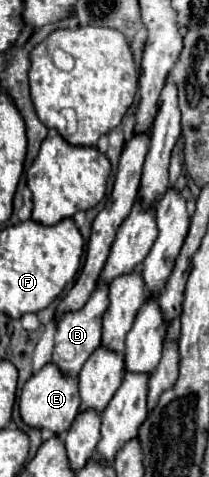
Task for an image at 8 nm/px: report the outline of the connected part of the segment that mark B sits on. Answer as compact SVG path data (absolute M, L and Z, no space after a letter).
M97 287L83 309L79 309L75 313L61 315L61 319L57 323L57 333L55 333L53 363L61 369L63 375L77 377L77 373L83 367L83 363L101 345L101 317L107 311L107 305L109 305L109 291L107 291L107 287Z

